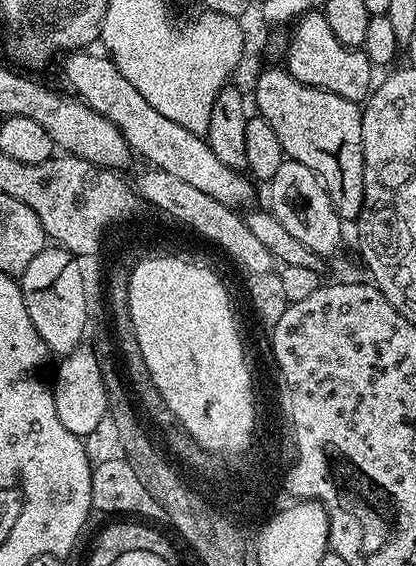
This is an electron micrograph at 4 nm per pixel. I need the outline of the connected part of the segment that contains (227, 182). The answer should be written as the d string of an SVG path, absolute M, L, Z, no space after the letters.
M81 50L67 53L64 74L80 100L119 128L133 153L139 153L155 169L187 181L192 188L205 192L230 209L242 210L254 204L255 183L247 175L224 165L221 155L212 150L203 135L189 132L188 128L161 116L107 55L94 52Z

